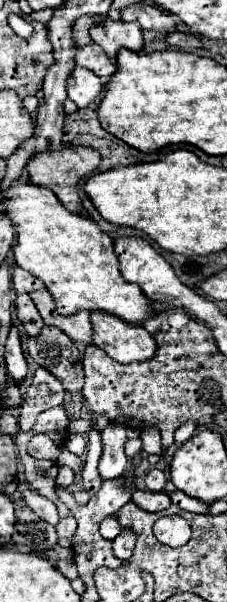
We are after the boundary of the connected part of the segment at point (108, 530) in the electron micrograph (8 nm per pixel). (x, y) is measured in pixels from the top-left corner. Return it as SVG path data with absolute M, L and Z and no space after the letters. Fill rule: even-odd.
M107 516L107 518L101 522L101 534L103 534L105 538L113 540L113 538L115 538L119 532L121 532L121 526L119 526L117 518L113 518L113 516Z

